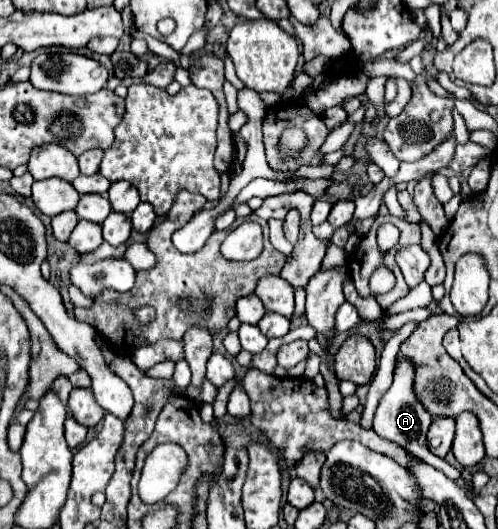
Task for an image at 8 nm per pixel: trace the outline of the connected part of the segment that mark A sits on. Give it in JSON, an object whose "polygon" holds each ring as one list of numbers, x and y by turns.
{"polygon":[[401,362,397,368,395,368,395,374,393,374,393,384,391,388,383,394,379,406,377,406,377,412,373,416,373,430,385,438,385,440,391,440,395,444,399,444,401,448,405,448,409,454,417,456,419,460,423,460,425,464,431,464,433,468,441,470,445,476,449,476,451,480,455,478,461,478,461,472,453,466,449,466,443,458,435,456,429,452,427,448,427,442,425,442,425,436,427,436,427,430,433,422,433,418,429,416,429,412,417,402,415,394,413,394,413,376,415,376,415,368,411,362]]}

